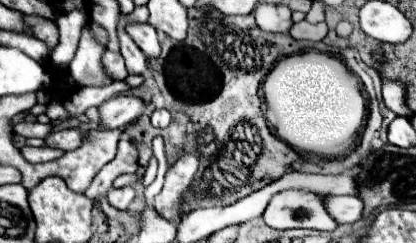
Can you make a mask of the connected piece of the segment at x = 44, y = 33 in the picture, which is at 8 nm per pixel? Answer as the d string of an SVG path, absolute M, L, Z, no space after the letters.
M23 16L23 22L27 24L31 36L35 36L37 40L45 42L49 48L49 54L53 52L53 48L59 44L59 28L55 20L43 20L39 16Z

